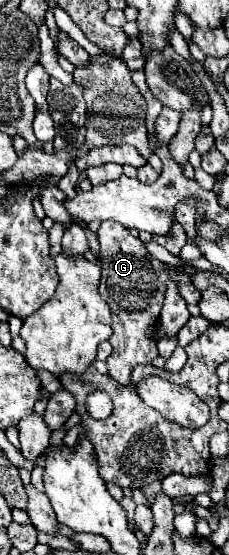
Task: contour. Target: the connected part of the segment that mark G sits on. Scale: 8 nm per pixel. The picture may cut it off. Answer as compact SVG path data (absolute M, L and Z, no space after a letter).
M106 220L98 228L100 240L100 266L102 266L102 280L100 280L100 296L110 304L112 310L112 354L106 360L108 376L114 378L118 384L130 384L132 368L138 364L150 364L156 356L156 344L146 334L158 322L166 280L170 272L164 270L164 264L154 260L140 238L134 238L120 222Z

